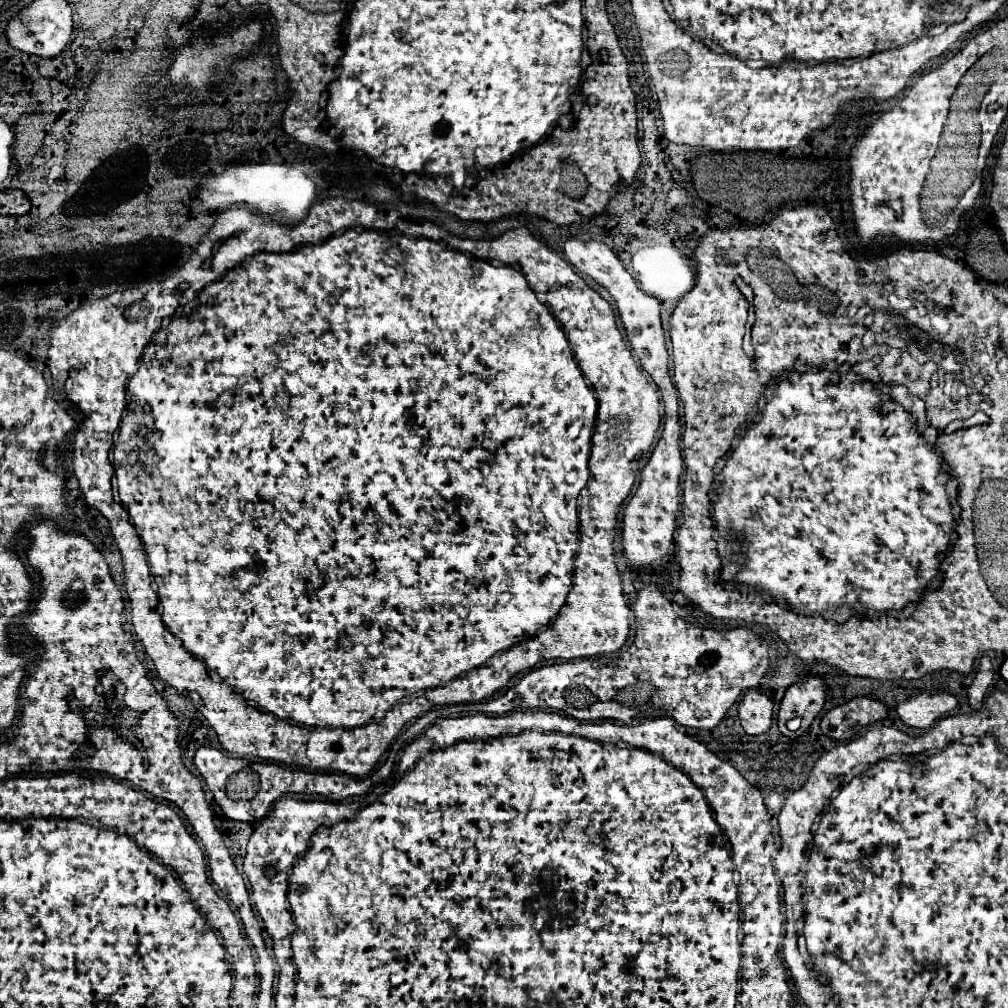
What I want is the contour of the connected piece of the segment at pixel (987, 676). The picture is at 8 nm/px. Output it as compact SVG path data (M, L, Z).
M981 657L979 661L979 671L975 673L975 679L969 687L969 705L973 709L979 709L983 705L983 699L987 695L987 691L991 689L991 681L993 681L993 665L989 657Z

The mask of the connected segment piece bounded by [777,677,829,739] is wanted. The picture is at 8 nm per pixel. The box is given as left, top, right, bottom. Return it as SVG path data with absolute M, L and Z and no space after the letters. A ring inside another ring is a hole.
M809 677L801 683L791 685L785 691L785 697L781 701L781 709L777 713L781 733L791 739L799 737L813 723L813 719L819 715L819 711L823 709L825 699L827 699L827 691L829 691L829 687L823 677ZM793 717L801 717L801 727L795 733L787 729L787 721L791 721Z

